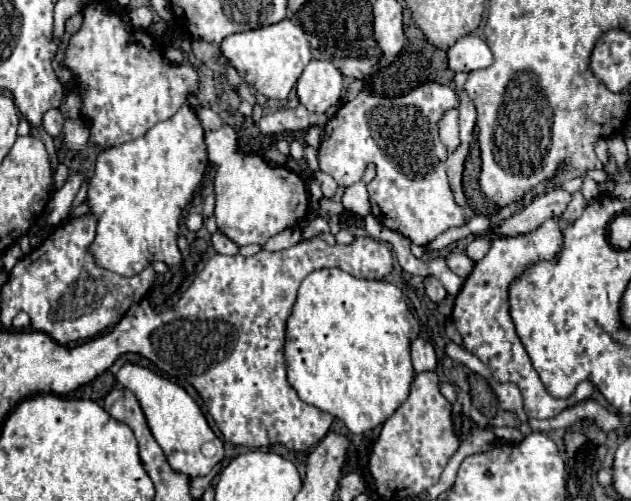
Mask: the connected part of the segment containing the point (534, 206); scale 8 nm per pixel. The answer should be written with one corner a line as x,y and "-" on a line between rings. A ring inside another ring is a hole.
550,191
546,195
538,195
522,211
514,213
512,217
504,219
500,225
492,227
490,233
498,237
516,237
516,235
534,231
546,219
560,217
566,211
568,201
570,201
570,193
566,191

